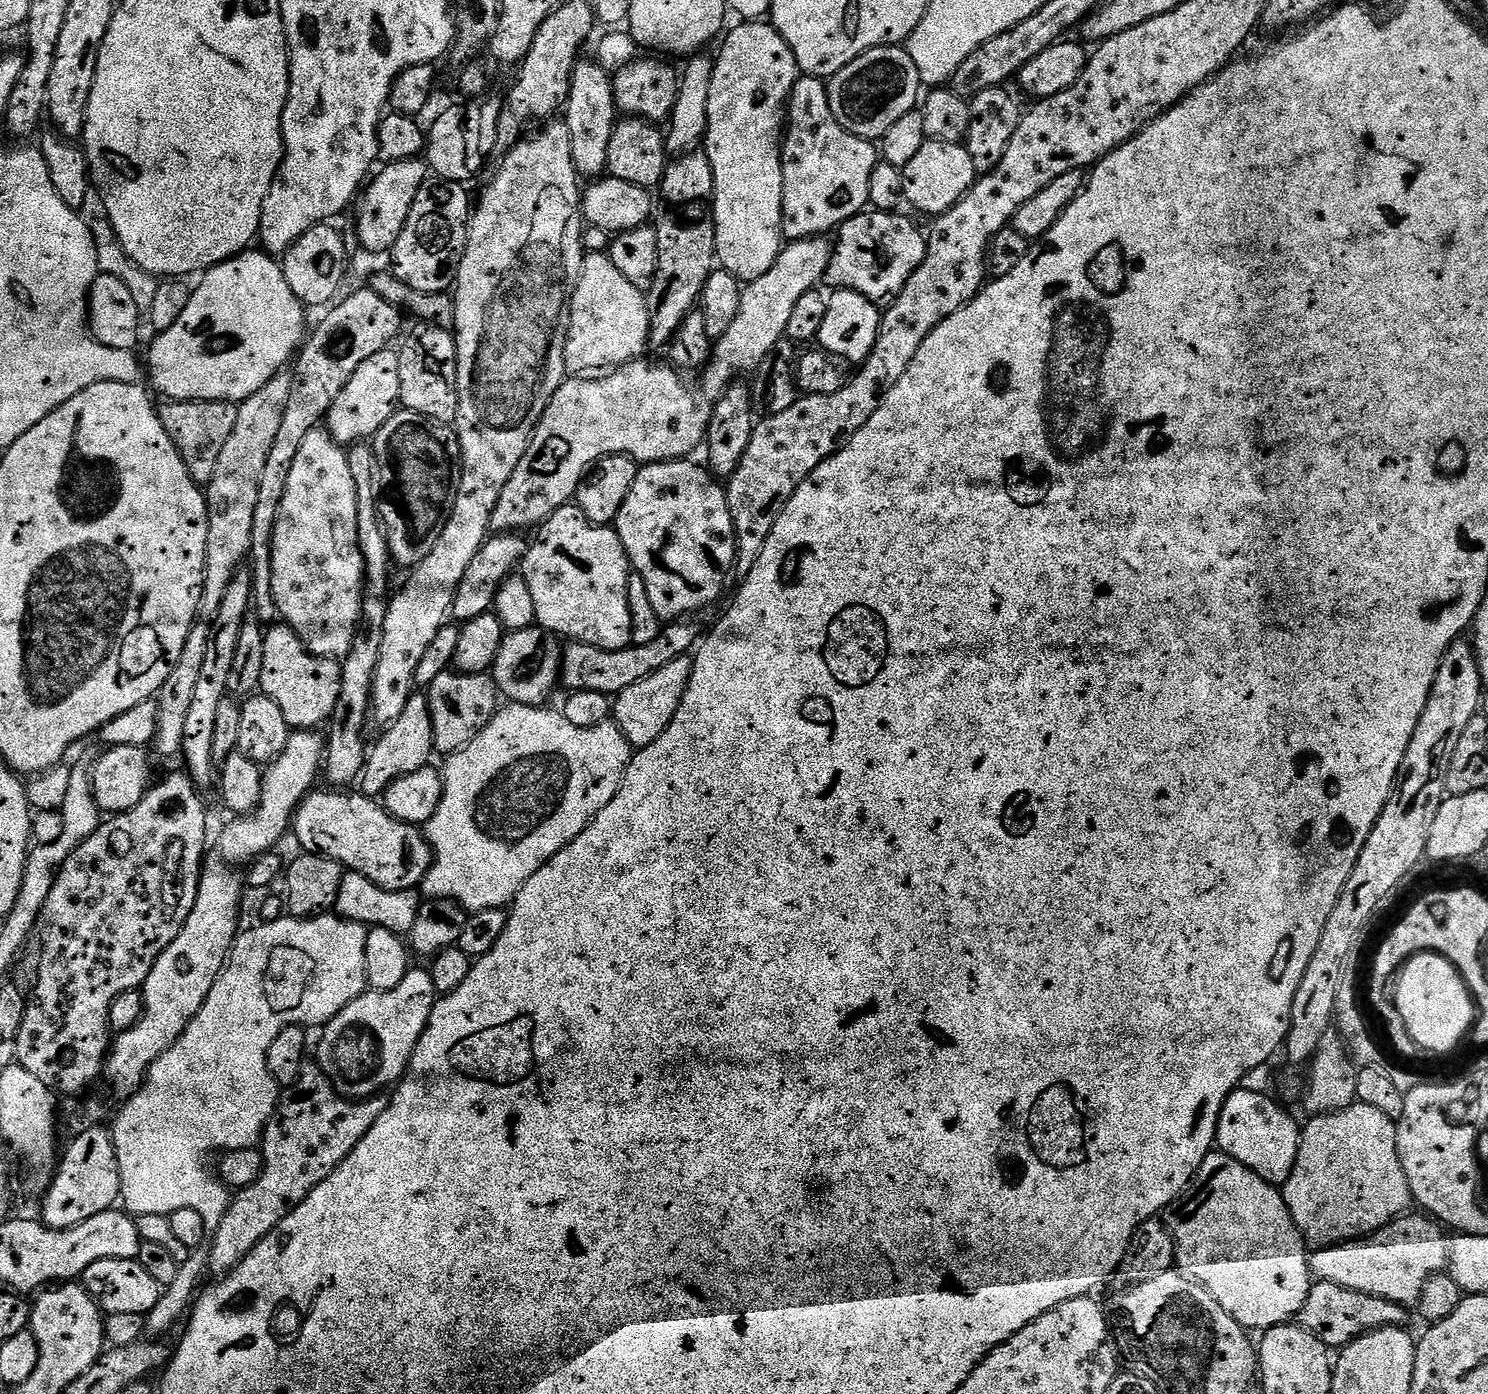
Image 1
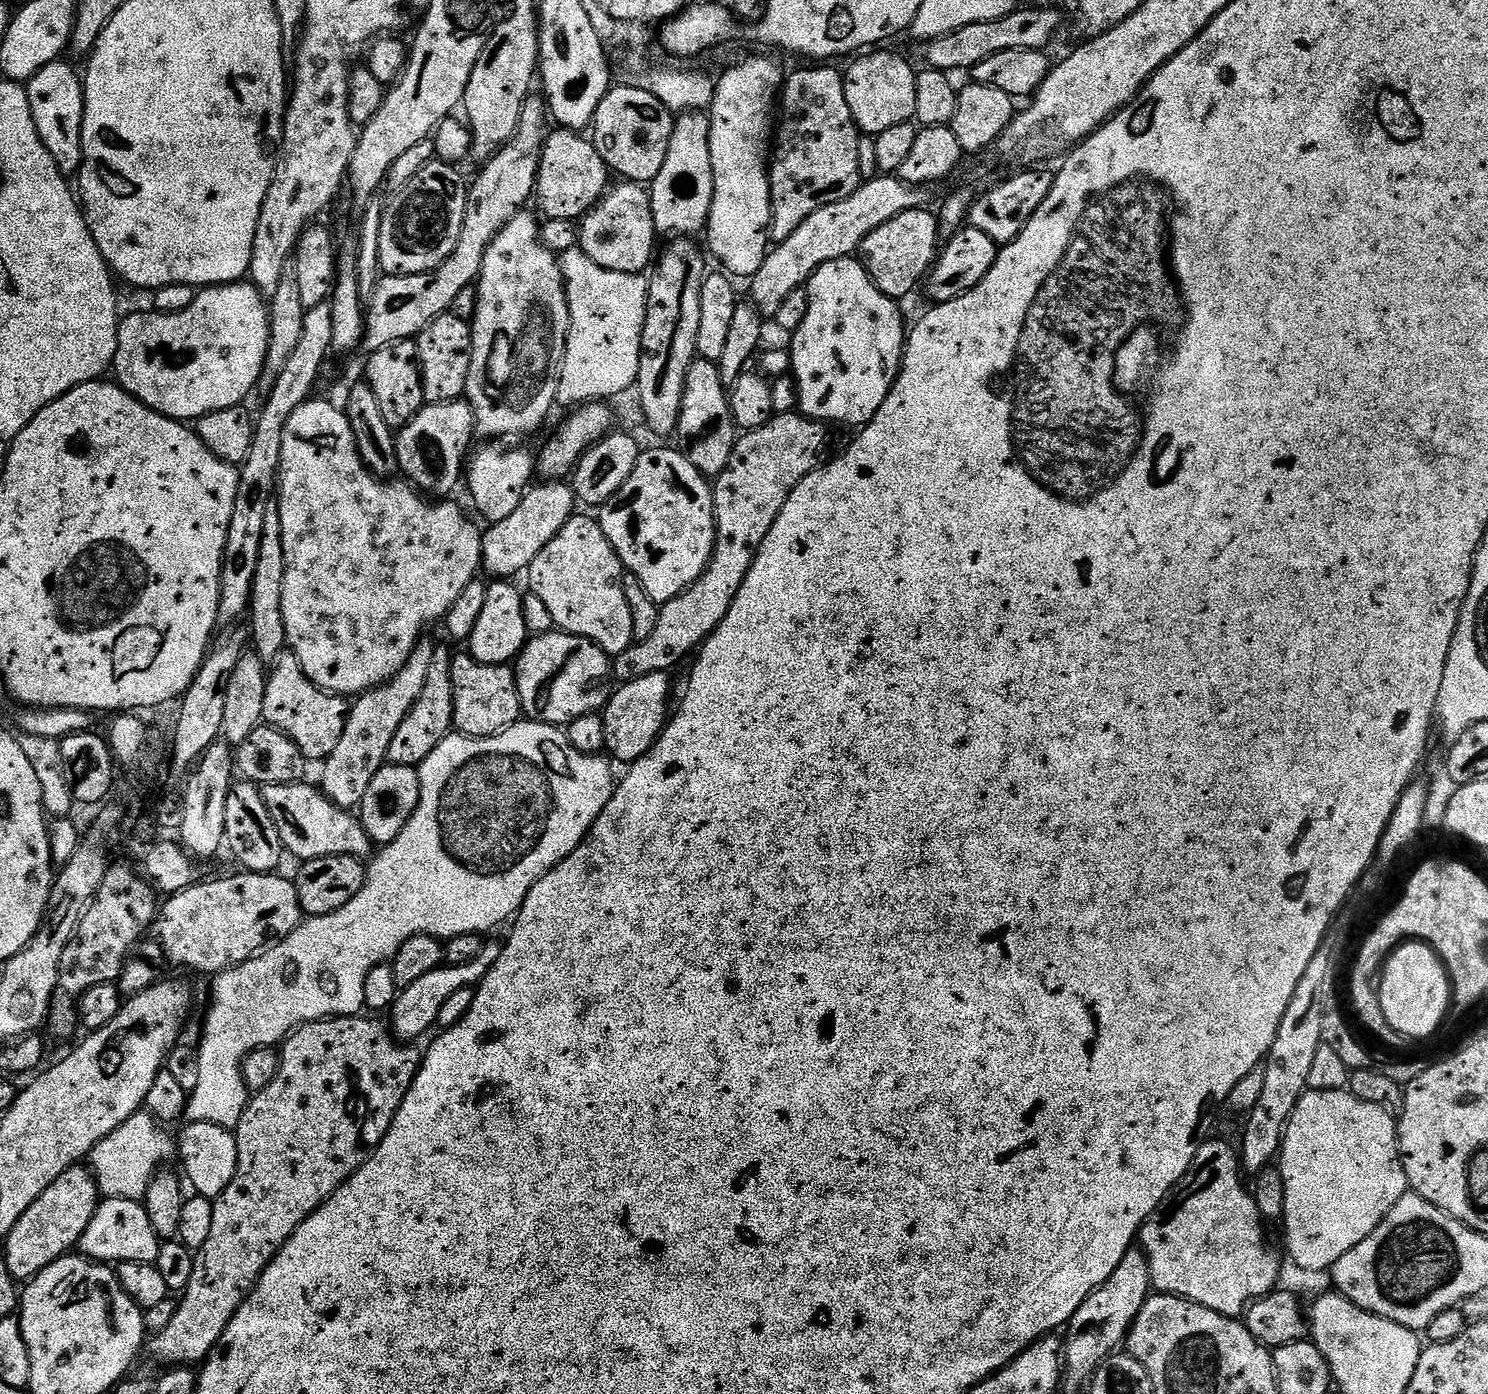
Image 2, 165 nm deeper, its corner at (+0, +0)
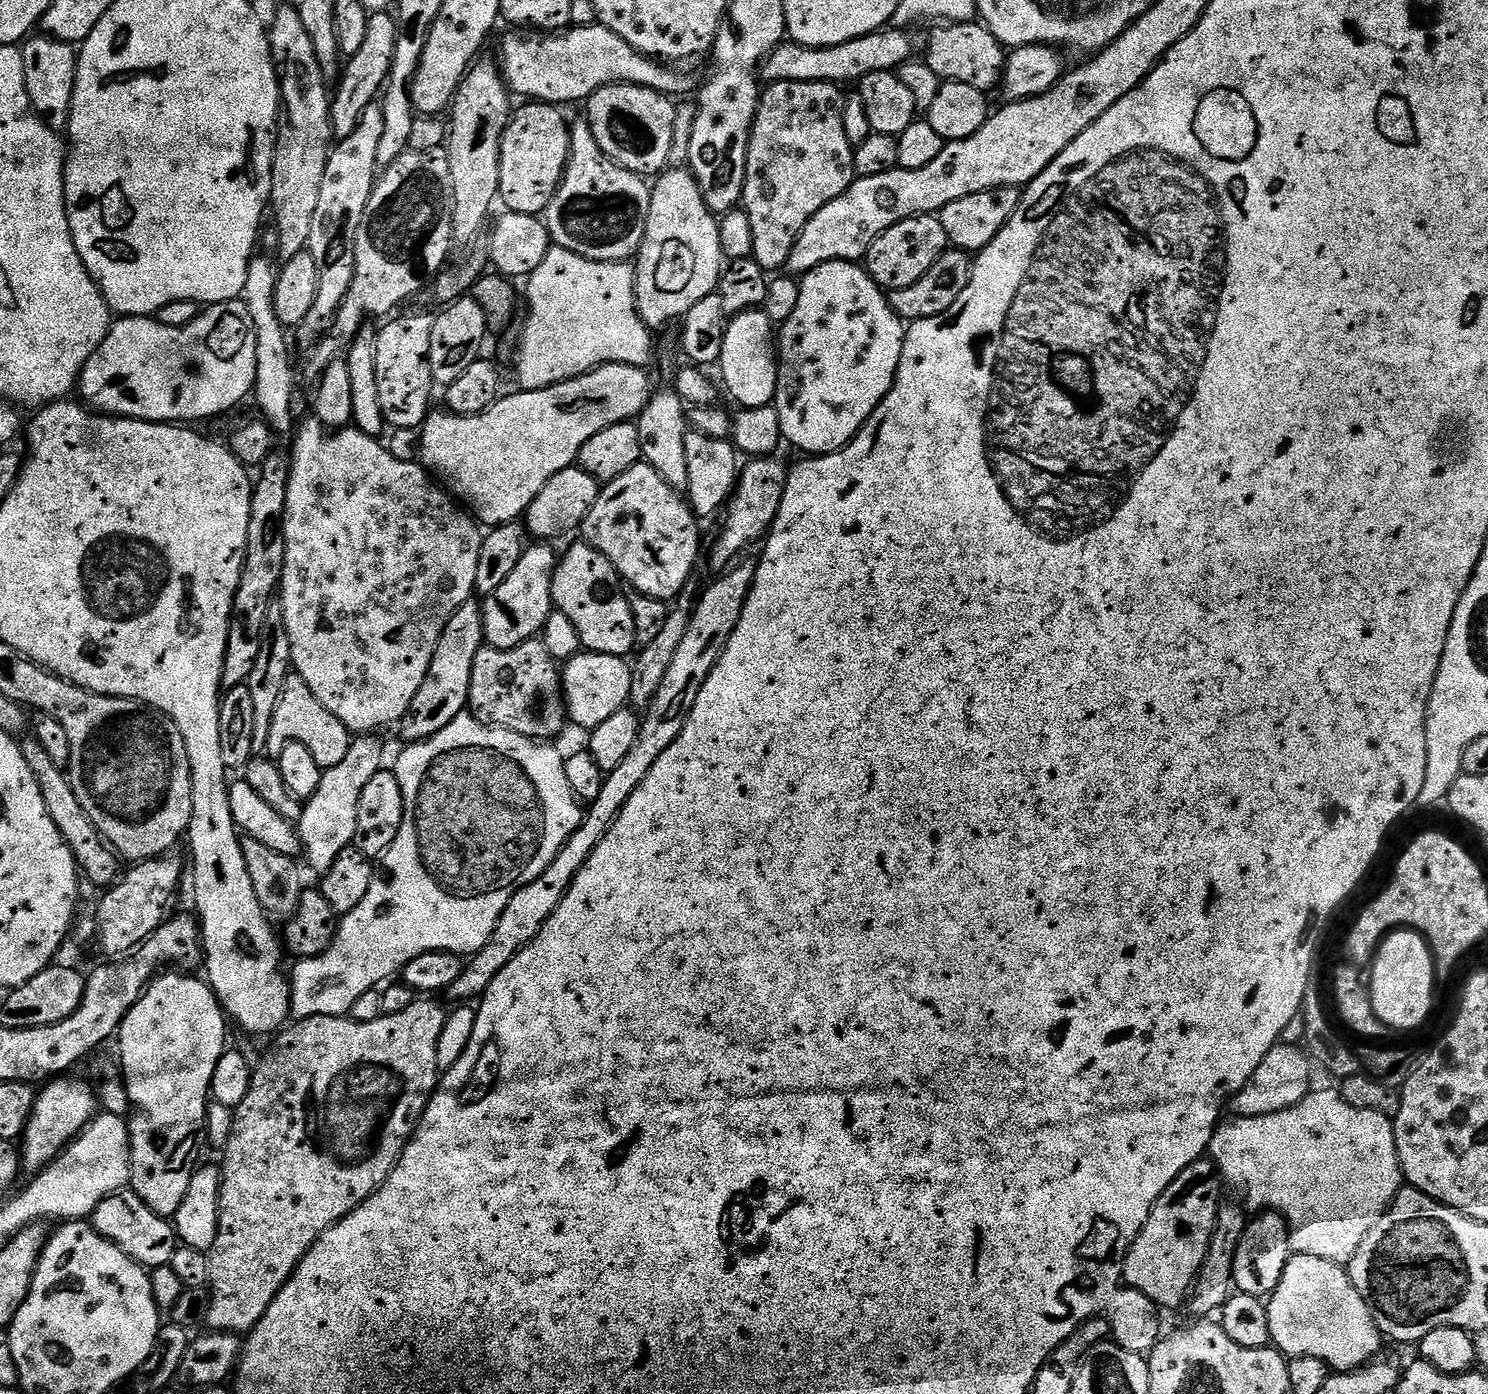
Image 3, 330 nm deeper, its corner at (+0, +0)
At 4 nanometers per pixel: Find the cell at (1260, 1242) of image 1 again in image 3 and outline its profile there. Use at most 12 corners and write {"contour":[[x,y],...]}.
{"contour":[[1211,1159],[1160,1195],[1123,1283],[1161,1309],[1185,1303],[1222,1203]]}

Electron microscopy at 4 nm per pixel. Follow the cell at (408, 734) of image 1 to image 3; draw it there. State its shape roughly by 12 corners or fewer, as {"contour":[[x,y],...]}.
{"contour":[[458,606],[399,722],[405,745],[465,715],[484,610]]}

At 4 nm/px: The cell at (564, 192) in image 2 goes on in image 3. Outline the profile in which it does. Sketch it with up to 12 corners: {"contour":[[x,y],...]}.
{"contour":[[524,102],[500,143],[509,212],[539,217],[572,150],[554,104]]}

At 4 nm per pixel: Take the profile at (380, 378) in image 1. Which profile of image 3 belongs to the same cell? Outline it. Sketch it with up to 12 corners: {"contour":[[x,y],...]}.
{"contour":[[433,317],[378,331],[378,398],[396,428],[430,415]]}

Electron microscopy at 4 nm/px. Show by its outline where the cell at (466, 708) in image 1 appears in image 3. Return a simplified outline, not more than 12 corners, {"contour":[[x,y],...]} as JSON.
{"contour":[[543,639],[480,648],[468,708],[531,740],[566,725]]}

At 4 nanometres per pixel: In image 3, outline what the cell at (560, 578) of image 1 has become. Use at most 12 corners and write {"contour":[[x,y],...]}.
{"contour":[[579,542],[556,561],[555,611],[587,651],[637,647],[622,577]]}

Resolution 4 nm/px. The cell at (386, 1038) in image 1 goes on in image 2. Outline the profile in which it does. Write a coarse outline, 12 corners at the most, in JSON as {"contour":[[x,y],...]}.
{"contour":[[485,943],[466,966],[448,964],[403,988],[390,1009],[401,1042],[435,1029],[457,990],[475,988],[498,962]]}

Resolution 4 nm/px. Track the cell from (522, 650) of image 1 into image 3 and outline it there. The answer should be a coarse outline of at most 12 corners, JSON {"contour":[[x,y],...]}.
{"contour":[[581,650],[562,668],[566,716],[602,726],[629,703],[632,664]]}

